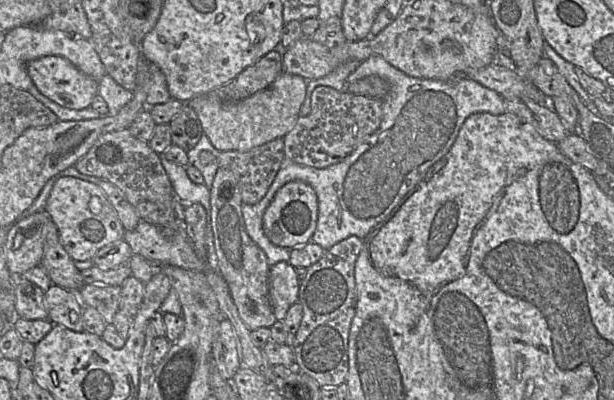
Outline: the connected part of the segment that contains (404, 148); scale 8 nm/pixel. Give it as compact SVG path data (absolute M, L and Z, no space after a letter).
M371 55L349 75L347 86L370 76L377 76L389 84L388 93L381 99L383 117L378 129L359 145L343 161L326 168L314 168L297 164L285 158L275 180L265 197L254 205L242 204L241 212L250 238L265 252L270 266L288 262L290 250L273 244L263 230L263 215L277 190L291 181L302 181L312 187L318 199L318 219L311 242L325 250L351 236L364 238L375 226L388 219L413 192L425 172L446 155L458 133L471 114L486 112L501 115L507 111L506 100L495 92L468 77L452 77L448 80L415 78L388 63L383 57Z

